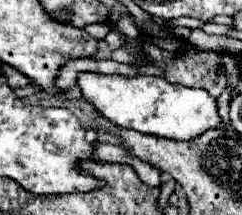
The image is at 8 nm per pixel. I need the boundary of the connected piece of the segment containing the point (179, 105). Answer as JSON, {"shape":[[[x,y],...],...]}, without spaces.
{"shape":[[[80,73],[78,85],[84,93],[84,99],[90,101],[108,121],[146,135],[166,137],[174,141],[190,141],[200,137],[208,129],[222,127],[216,99],[206,89],[174,85],[168,83],[164,77],[122,77],[102,73]]]}

